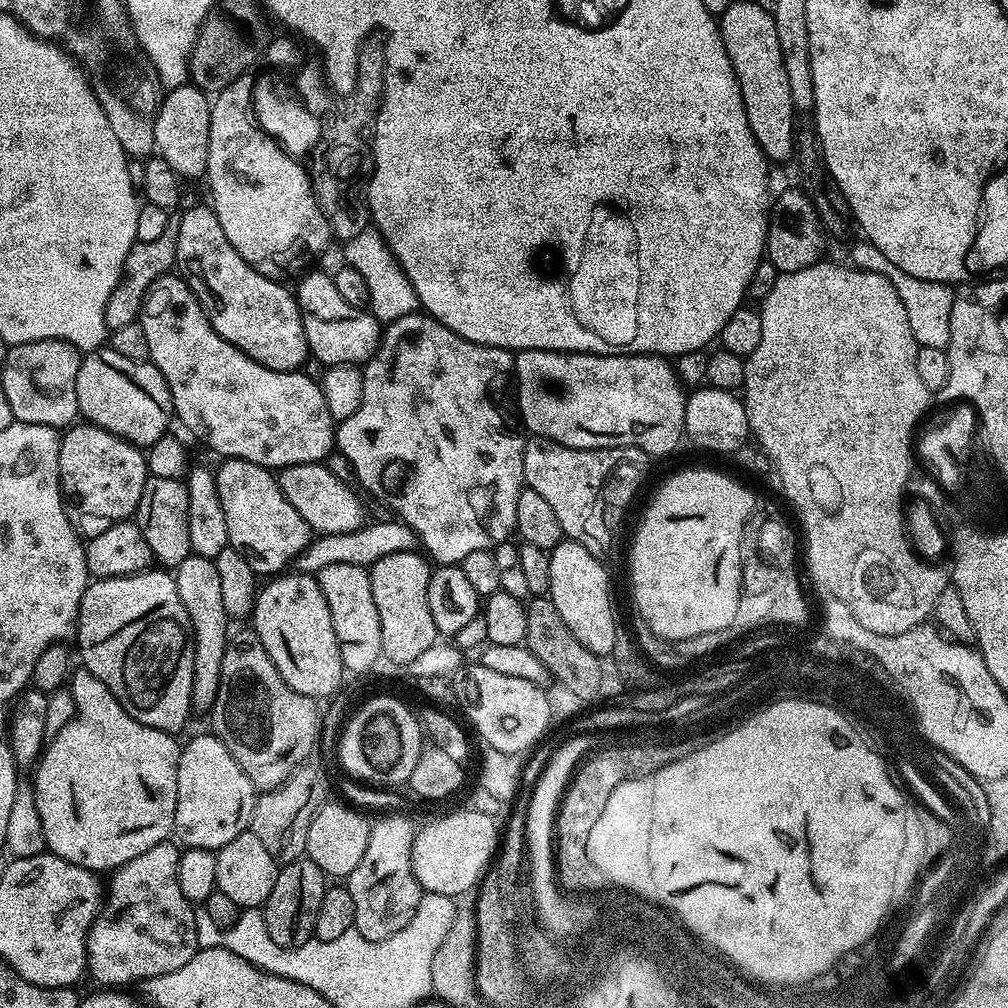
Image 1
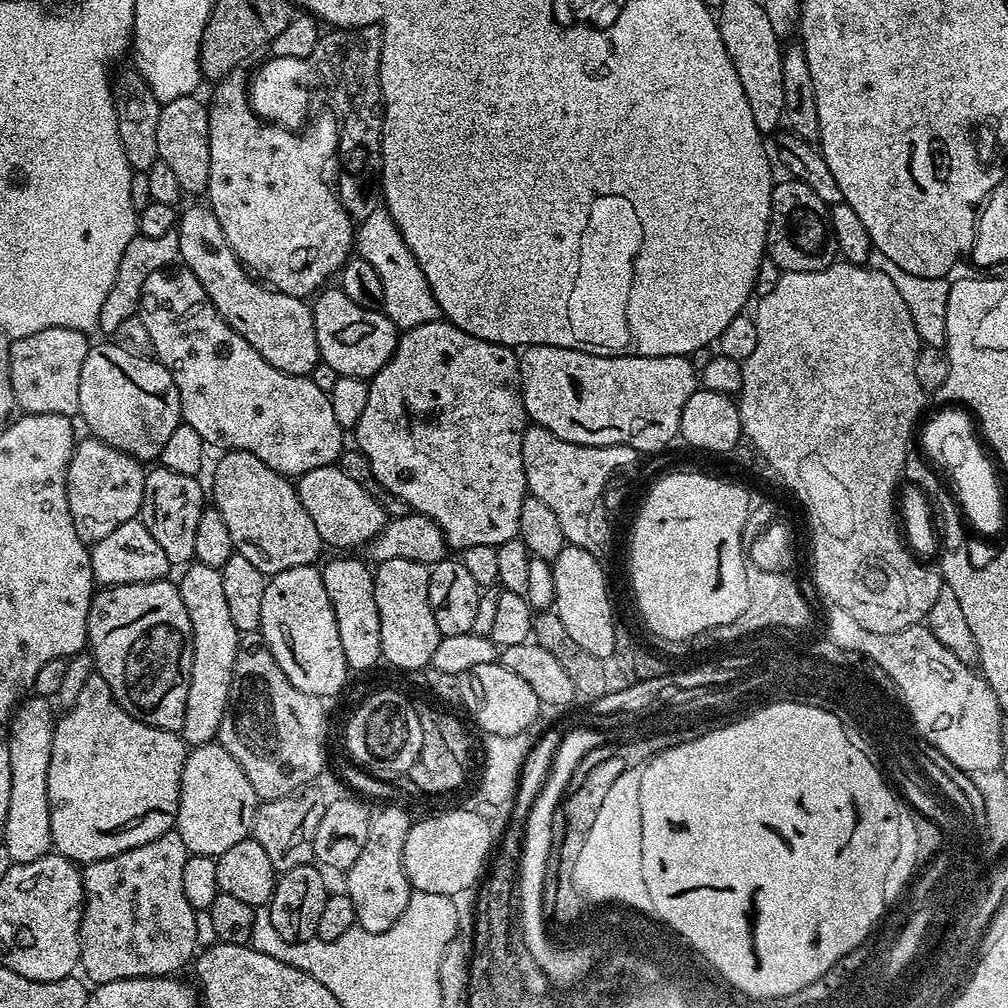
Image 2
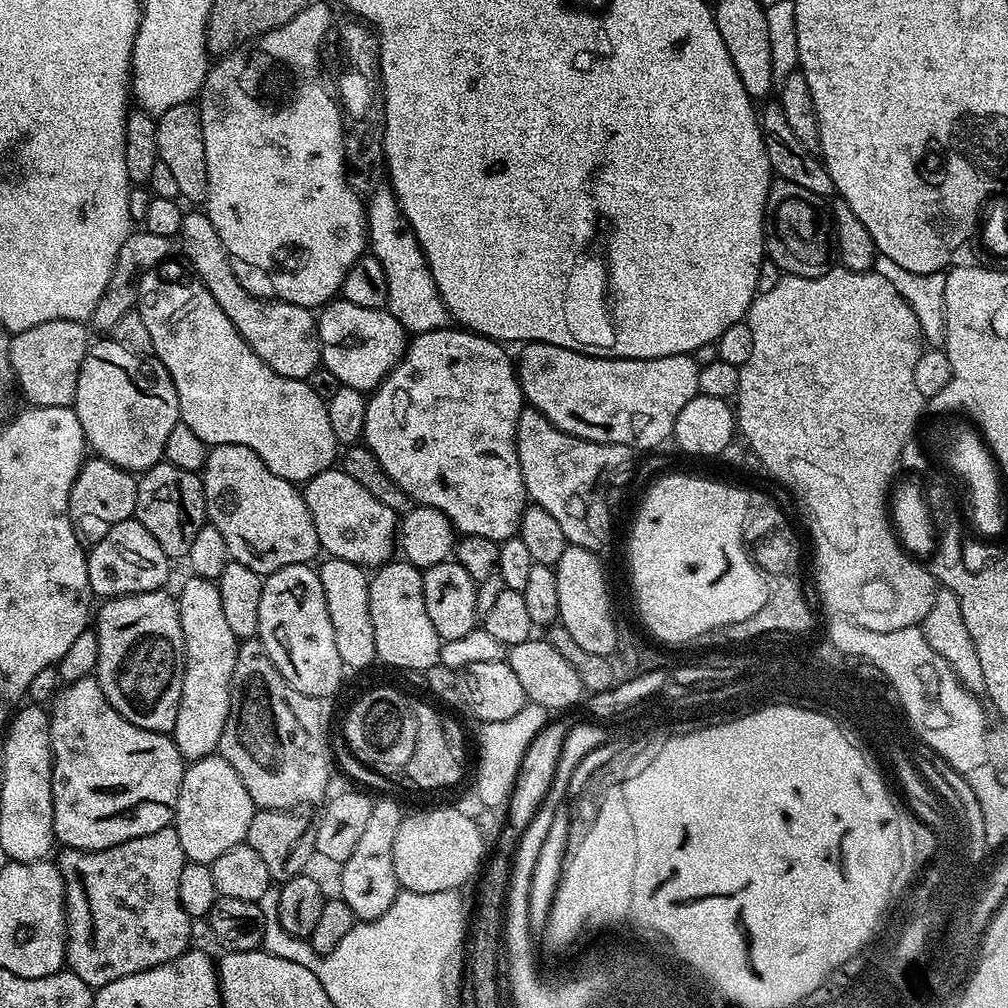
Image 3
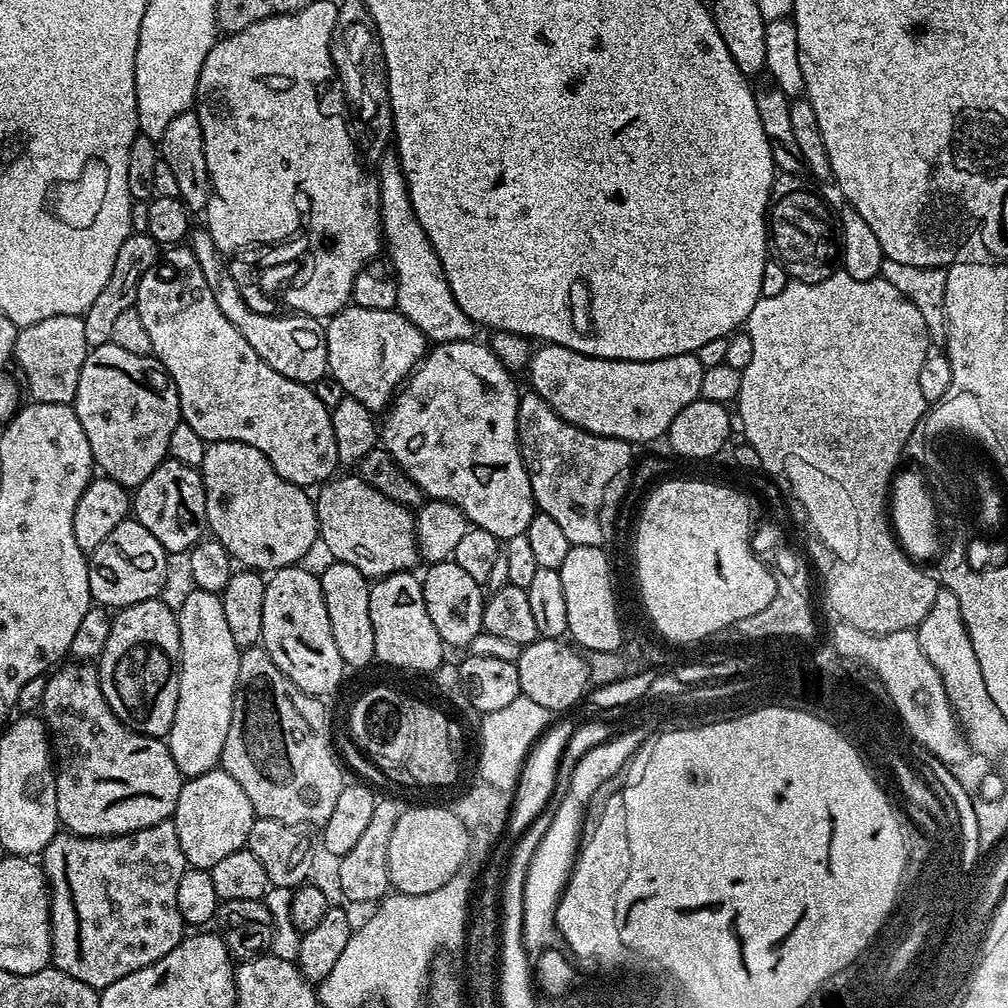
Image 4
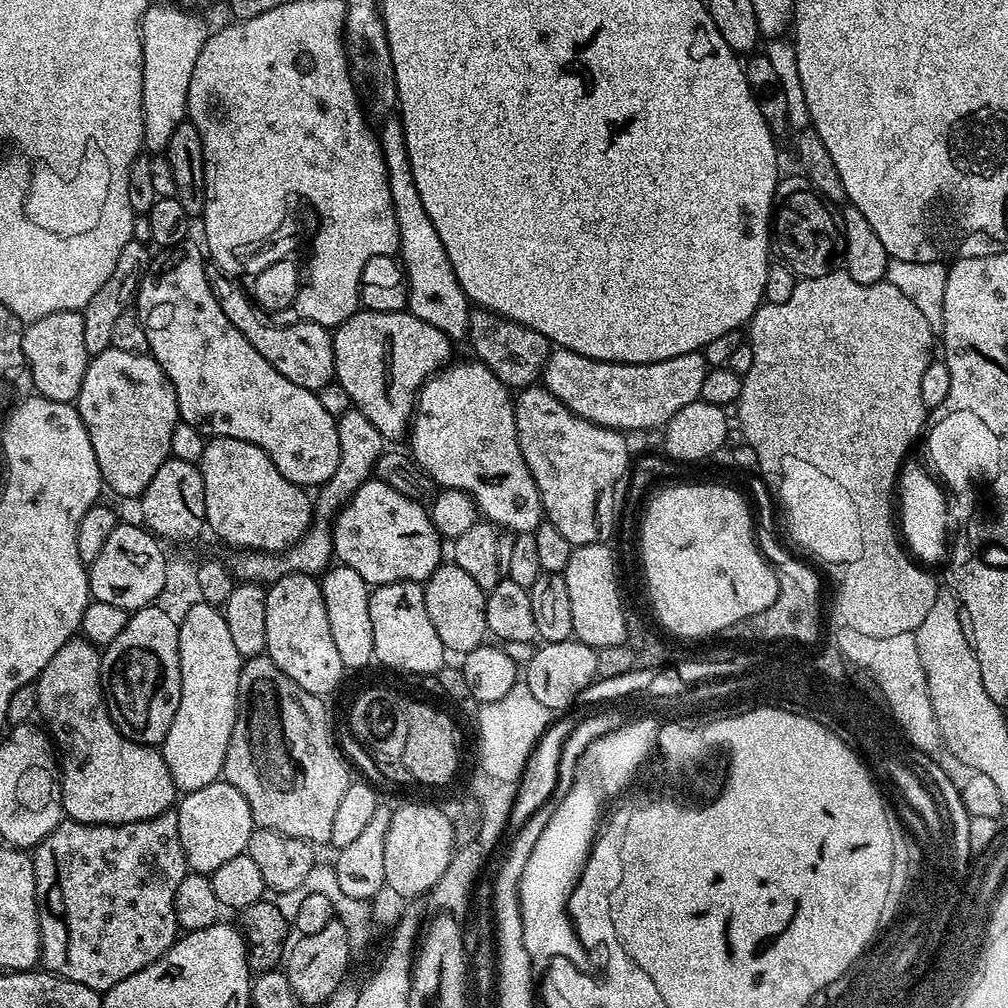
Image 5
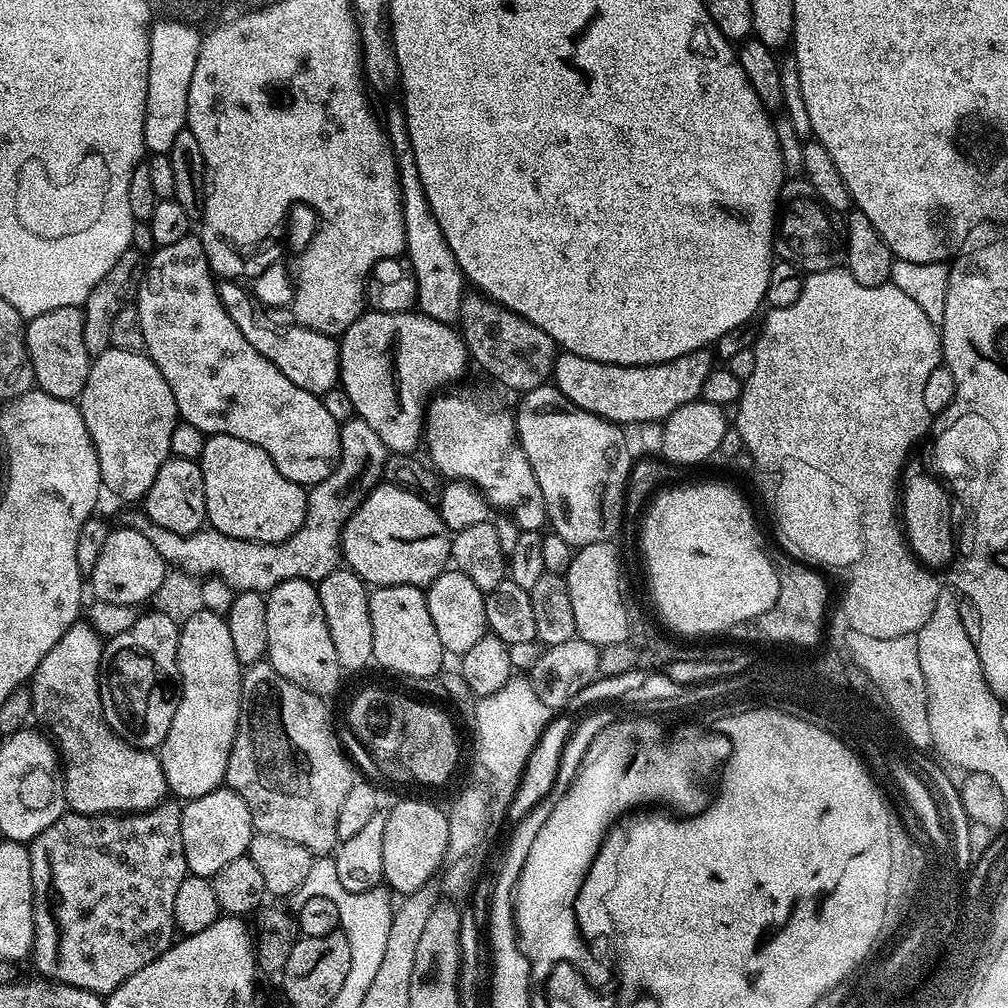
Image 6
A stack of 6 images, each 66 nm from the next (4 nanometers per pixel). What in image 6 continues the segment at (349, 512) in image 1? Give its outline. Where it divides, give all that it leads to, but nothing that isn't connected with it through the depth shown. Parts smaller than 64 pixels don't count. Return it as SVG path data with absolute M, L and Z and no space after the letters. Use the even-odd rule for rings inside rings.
M381 482L346 522L342 560L365 585L394 584L426 588L449 565L451 537L435 505L405 488Z

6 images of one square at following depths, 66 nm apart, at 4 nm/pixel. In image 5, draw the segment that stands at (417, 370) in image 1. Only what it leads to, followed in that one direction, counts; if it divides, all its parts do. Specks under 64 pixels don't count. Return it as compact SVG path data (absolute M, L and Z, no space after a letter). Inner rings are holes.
M475 358L461 364L449 363L432 379L420 387L416 398L416 411L410 425L412 448L410 455L420 463L420 469L441 489L462 490L476 501L479 515L501 529L519 534L535 533L536 527L545 519L542 498L538 486L530 474L516 436L516 410L514 396L508 385Z

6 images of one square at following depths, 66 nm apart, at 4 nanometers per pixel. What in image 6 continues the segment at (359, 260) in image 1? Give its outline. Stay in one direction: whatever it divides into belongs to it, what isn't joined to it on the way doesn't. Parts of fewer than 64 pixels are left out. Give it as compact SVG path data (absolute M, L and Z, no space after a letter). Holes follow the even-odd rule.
M395 90L385 95L382 102L384 132L392 144L396 169L400 175L400 201L406 230L404 252L412 276L416 279L416 303L423 315L443 324L455 325L460 319L460 303L466 294L464 274L454 258L454 250L450 250L450 242L446 242L446 234L442 234L442 226L438 226L438 218L434 218L434 210L430 210L426 190L422 190L422 178L418 178L418 162L414 159L414 146L410 146L410 126L406 126L406 110L401 93Z

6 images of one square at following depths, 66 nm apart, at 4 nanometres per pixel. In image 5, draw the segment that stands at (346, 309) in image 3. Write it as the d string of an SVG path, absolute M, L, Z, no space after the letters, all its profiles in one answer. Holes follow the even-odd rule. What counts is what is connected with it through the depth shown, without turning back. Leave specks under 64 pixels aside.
M357 310L346 322L332 332L336 375L334 380L342 386L351 400L351 407L357 408L379 430L385 441L392 442L409 431L416 411L416 398L420 387L432 379L441 368L453 359L453 341L448 335L426 322L422 322L411 312L370 312Z

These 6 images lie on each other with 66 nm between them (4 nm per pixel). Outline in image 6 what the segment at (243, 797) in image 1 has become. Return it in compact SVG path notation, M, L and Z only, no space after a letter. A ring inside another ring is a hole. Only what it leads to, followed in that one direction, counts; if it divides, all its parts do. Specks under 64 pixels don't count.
M227 786L215 788L202 798L187 801L181 807L182 850L186 854L188 871L194 876L211 877L234 862L234 858L245 855L254 835L250 810L246 802Z

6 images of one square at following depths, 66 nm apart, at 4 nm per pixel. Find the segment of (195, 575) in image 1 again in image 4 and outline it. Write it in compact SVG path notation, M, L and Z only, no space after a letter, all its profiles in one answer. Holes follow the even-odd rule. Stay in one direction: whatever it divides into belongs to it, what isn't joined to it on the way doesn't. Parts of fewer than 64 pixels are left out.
M201 588L181 602L176 612L178 638L180 639L180 673L178 674L178 710L174 710L174 722L170 726L166 743L178 766L181 777L191 778L206 774L220 763L222 746L226 746L226 734L230 730L230 714L234 710L234 686L238 682L238 662L242 651L230 634L226 613L222 611L219 595Z

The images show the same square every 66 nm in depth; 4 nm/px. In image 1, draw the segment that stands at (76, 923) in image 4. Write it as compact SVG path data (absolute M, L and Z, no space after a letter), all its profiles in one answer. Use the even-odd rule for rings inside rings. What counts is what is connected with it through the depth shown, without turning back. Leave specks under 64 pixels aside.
M165 842L150 846L146 854L130 858L122 867L111 873L112 881L106 884L106 895L103 897L96 920L88 929L88 959L86 972L93 976L100 986L128 986L135 980L146 982L155 976L170 974L198 951L196 942L196 908L182 894L178 886L178 862L181 849L175 843Z

